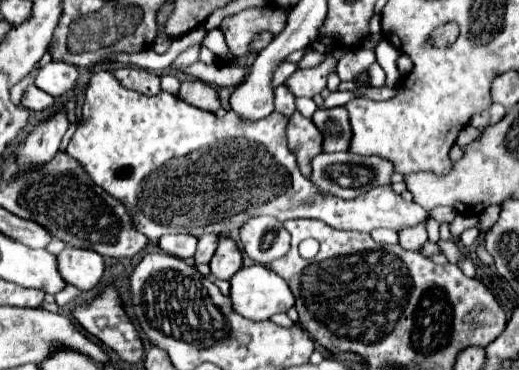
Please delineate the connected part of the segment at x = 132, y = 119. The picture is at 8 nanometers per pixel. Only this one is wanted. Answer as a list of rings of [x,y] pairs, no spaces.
[[[97,72],[89,80],[83,120],[73,134],[67,152],[85,166],[93,182],[125,204],[135,228],[149,240],[159,240],[165,234],[191,234],[197,238],[203,234],[229,234],[239,230],[249,218],[263,214],[275,216],[277,220],[317,218],[331,228],[357,232],[373,232],[377,228],[401,232],[429,220],[431,214],[427,210],[415,202],[405,202],[391,190],[391,186],[373,188],[353,200],[343,200],[317,188],[297,168],[295,154],[287,146],[287,122],[289,118],[279,112],[255,122],[241,120],[233,110],[227,110],[223,118],[217,118],[213,112],[185,104],[169,92],[145,96],[119,86],[111,72]]]

